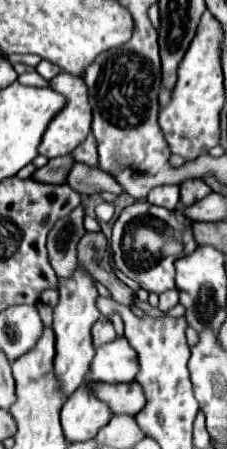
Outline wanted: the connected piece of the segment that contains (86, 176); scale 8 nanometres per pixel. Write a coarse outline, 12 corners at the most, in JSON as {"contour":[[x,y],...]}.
{"contour":[[80,162],[70,170],[68,184],[80,194],[104,190],[122,194],[112,174]]}

